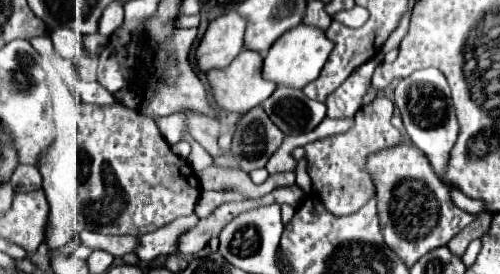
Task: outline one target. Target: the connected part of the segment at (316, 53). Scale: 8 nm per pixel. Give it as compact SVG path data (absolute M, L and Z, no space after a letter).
M299 25L291 31L285 31L269 49L269 53L263 59L263 77L267 81L273 81L275 85L295 87L303 89L307 83L315 81L333 49L333 43L325 37L325 33L317 27Z

